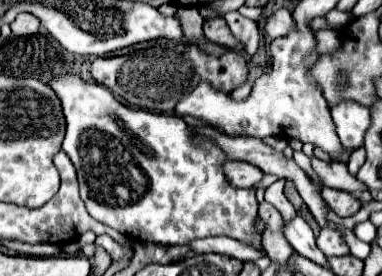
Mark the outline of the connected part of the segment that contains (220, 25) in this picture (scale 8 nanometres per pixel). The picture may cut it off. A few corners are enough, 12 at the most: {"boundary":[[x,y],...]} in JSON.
{"boundary":[[223,16],[205,20],[203,32],[211,42],[235,51],[243,45]]}

